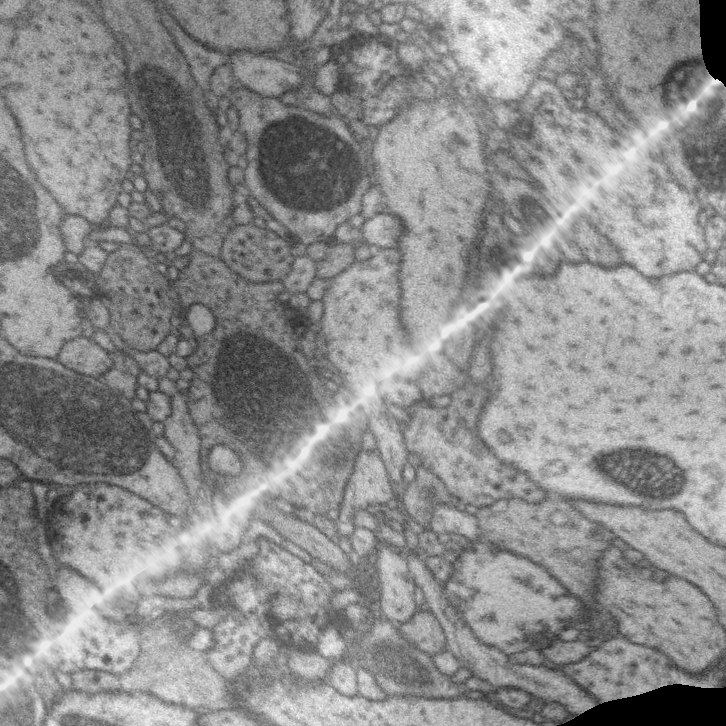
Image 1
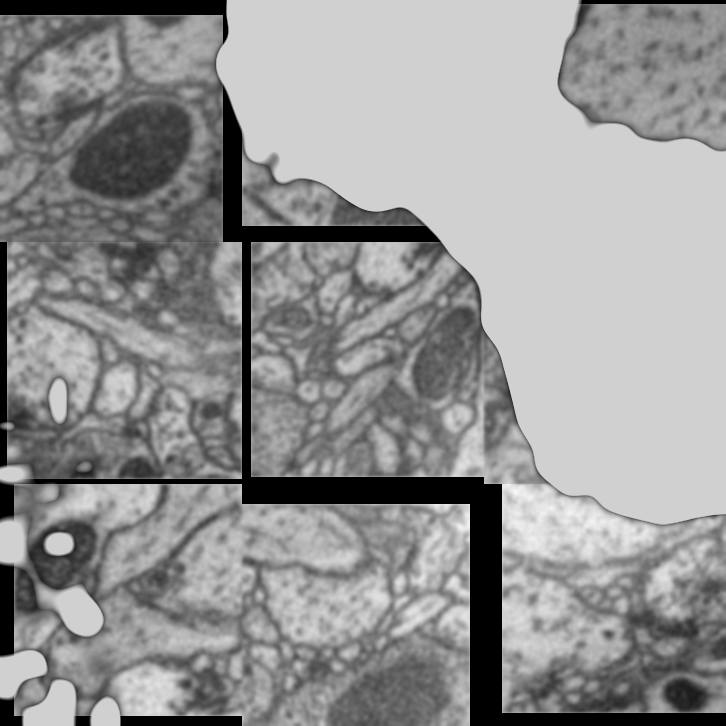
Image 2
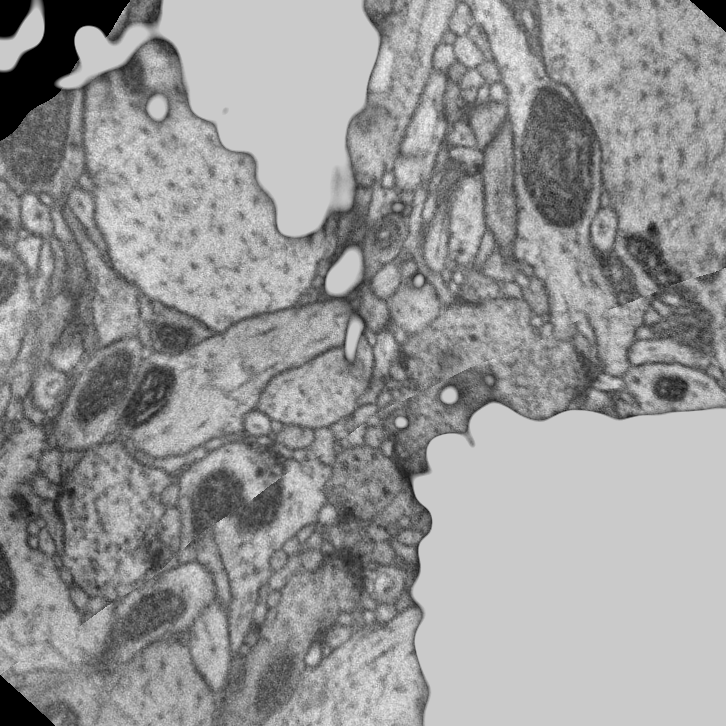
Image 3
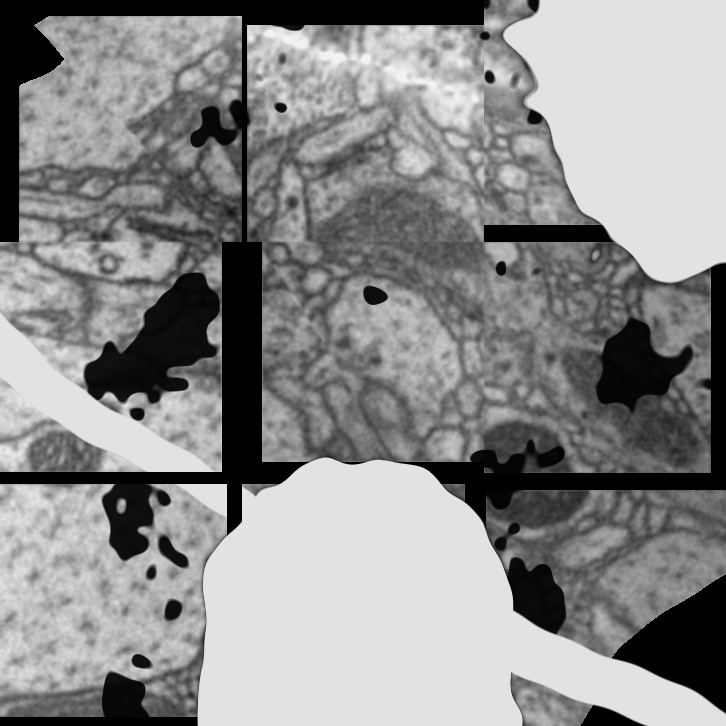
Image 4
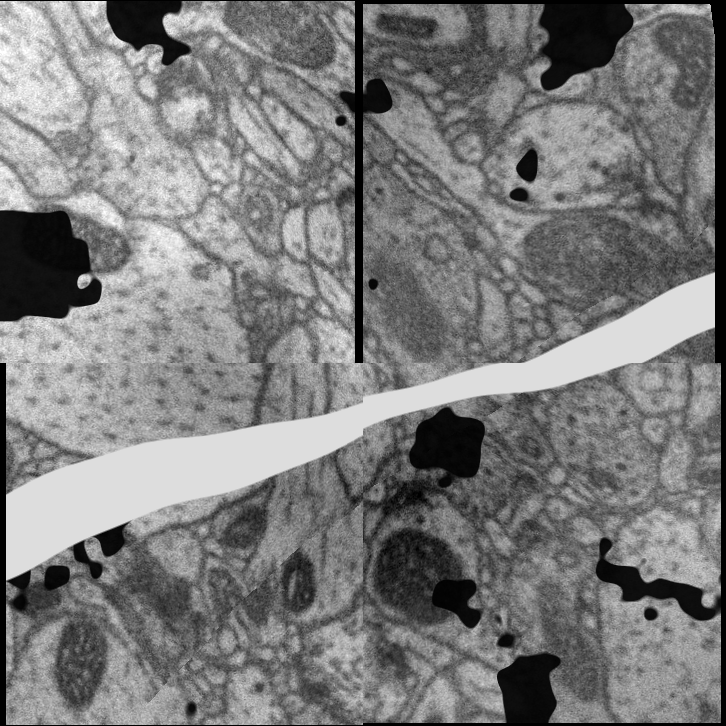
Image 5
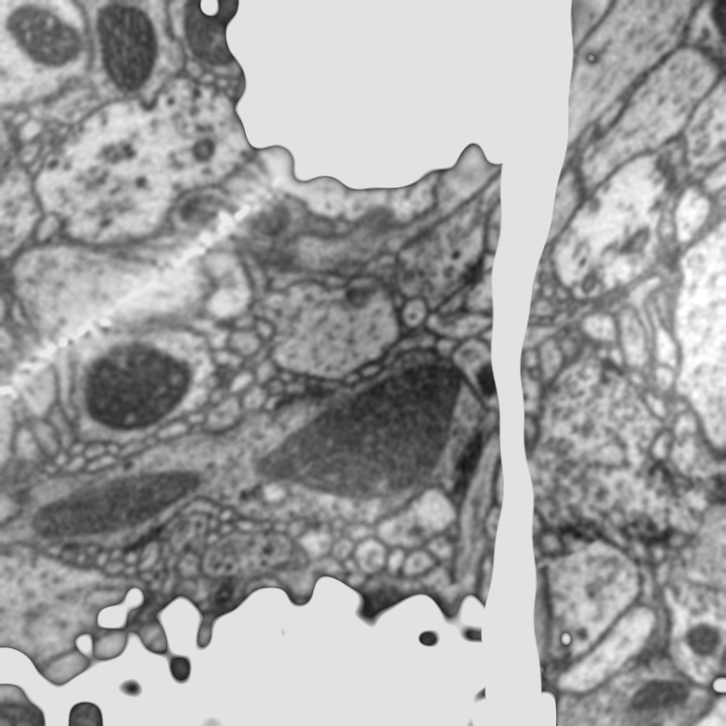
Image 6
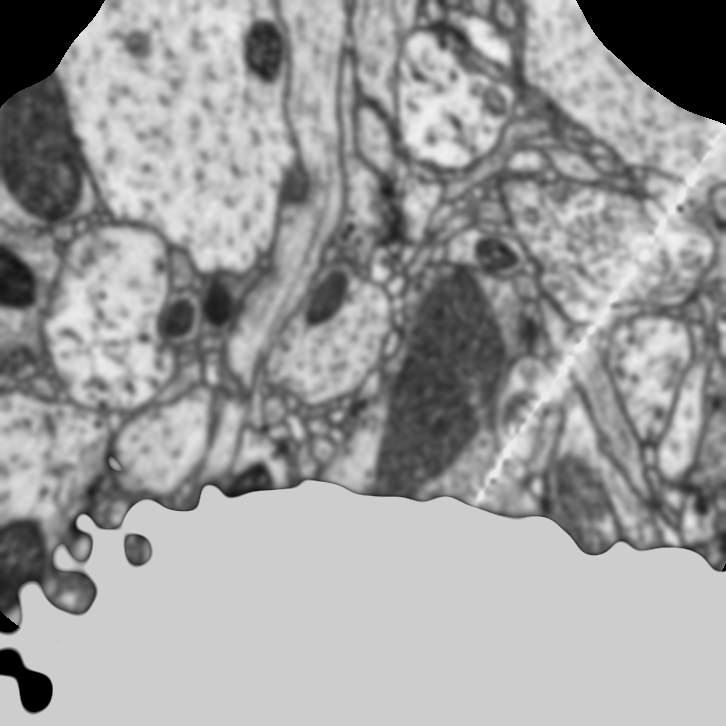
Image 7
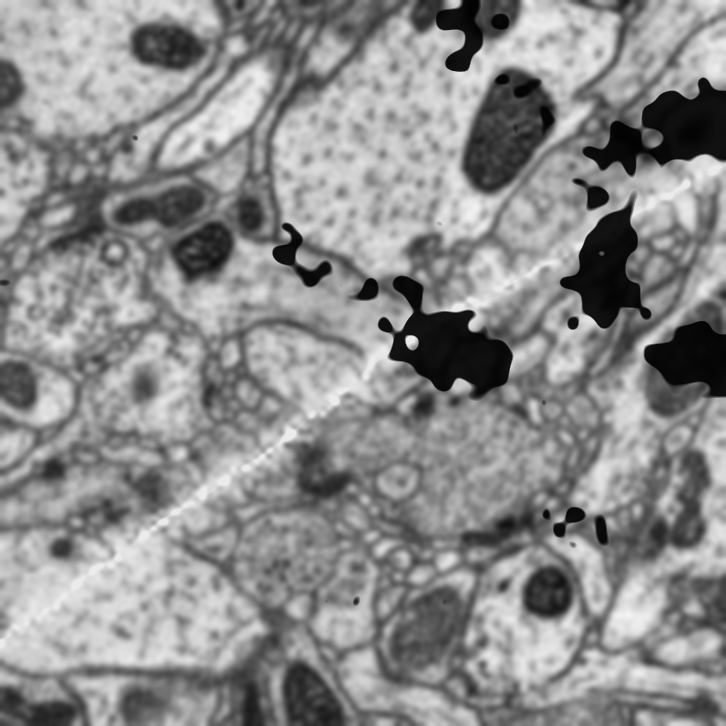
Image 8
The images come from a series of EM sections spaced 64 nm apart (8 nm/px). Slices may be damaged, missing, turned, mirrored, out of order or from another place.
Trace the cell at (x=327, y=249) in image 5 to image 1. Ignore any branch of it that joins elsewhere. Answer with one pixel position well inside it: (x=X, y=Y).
(x=370, y=484)

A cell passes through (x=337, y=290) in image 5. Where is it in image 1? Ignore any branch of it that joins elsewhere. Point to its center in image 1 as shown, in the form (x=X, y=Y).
(x=390, y=444)

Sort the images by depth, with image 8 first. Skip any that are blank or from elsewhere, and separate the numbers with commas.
8, 3, 5, 2, 1, 4, 6, 7

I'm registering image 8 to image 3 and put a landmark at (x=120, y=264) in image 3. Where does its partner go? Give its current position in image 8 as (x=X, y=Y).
(x=274, y=124)

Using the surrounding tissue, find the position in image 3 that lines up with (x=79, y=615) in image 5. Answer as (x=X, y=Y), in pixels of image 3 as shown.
(x=8, y=266)

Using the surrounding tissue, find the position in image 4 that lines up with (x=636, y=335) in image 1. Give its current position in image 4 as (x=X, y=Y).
(x=183, y=575)

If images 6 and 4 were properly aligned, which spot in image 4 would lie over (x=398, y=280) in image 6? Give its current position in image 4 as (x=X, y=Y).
(x=317, y=357)

